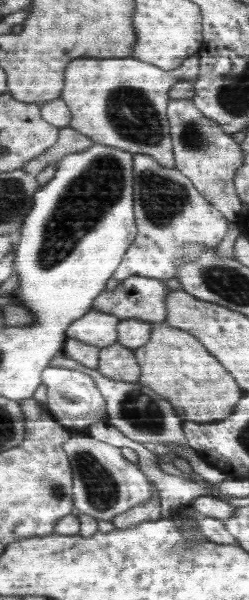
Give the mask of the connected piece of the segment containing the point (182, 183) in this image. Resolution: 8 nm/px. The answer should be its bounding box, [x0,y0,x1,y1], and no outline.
[106,154,228,290]

